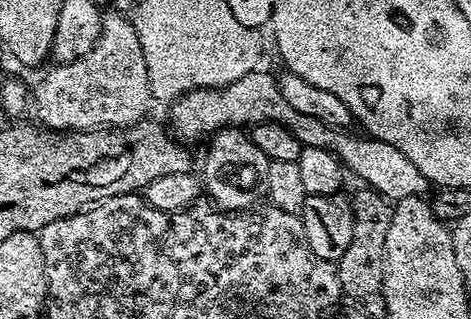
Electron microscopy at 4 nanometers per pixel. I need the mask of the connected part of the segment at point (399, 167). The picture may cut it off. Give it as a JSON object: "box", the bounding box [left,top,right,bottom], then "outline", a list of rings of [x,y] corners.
{"box":[169,68,432,204],"outline":[[[259,68],[248,76],[236,80],[232,84],[212,90],[193,90],[182,94],[169,107],[169,129],[175,138],[183,143],[198,142],[209,139],[217,130],[227,126],[253,128],[262,122],[284,124],[294,133],[296,140],[303,146],[324,148],[332,152],[342,161],[343,166],[351,175],[359,178],[359,183],[365,184],[377,194],[383,194],[391,203],[402,204],[407,200],[418,200],[426,189],[431,189],[432,183],[426,179],[424,172],[400,152],[400,148],[392,148],[392,144],[384,144],[384,140],[372,138],[365,133],[349,134],[346,128],[329,126],[312,116],[304,116],[304,112],[296,112],[288,100],[284,100],[284,92],[280,92],[277,77],[272,73],[265,74],[265,69]]]}

